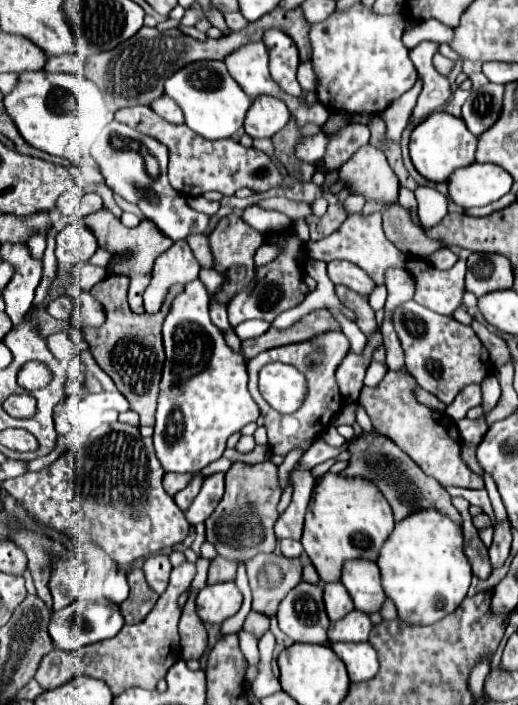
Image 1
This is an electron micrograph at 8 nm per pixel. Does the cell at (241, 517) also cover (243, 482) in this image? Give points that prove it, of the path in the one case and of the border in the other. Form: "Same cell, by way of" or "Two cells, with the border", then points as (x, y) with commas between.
Same cell, by way of (242, 500)

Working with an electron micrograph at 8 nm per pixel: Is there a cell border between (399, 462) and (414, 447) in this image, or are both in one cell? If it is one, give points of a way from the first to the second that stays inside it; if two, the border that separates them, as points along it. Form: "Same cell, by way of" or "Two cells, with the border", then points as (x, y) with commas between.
Two cells, with the border (379, 435), (386, 435), (400, 450), (403, 450), (416, 462), (424, 474), (435, 478), (446, 489)

